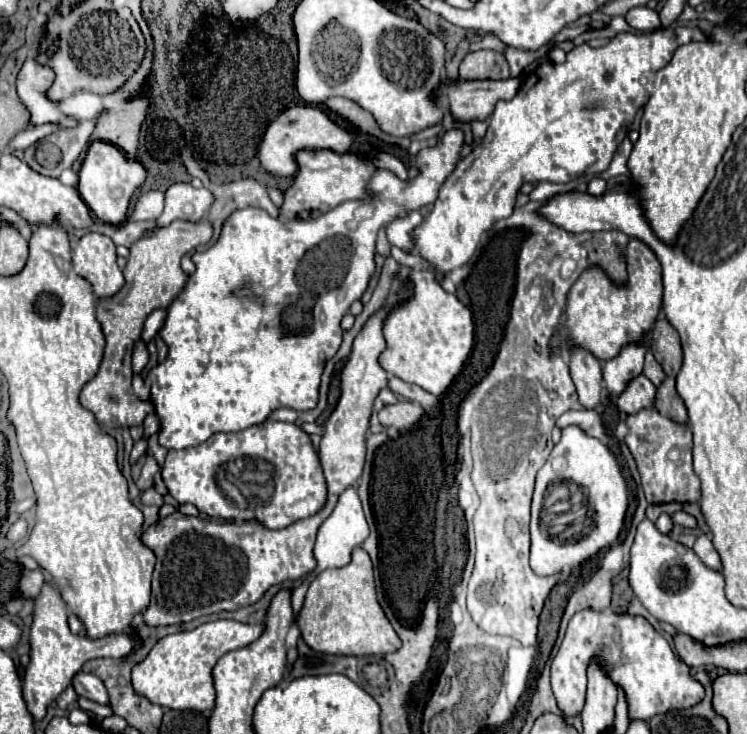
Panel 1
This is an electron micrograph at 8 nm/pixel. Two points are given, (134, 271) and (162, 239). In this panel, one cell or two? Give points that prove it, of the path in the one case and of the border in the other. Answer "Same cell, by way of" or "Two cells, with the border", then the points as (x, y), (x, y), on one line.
Same cell, by way of (136, 265)

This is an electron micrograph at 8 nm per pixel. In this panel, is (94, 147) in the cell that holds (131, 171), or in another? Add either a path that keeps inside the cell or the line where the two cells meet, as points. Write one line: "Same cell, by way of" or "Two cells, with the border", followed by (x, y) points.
Same cell, by way of (113, 158)

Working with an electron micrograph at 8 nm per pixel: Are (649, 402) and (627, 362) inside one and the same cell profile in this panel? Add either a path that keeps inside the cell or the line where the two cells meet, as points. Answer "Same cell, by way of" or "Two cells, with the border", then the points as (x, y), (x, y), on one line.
Two cells, with the border (615, 403), (626, 393), (629, 382), (642, 375)

